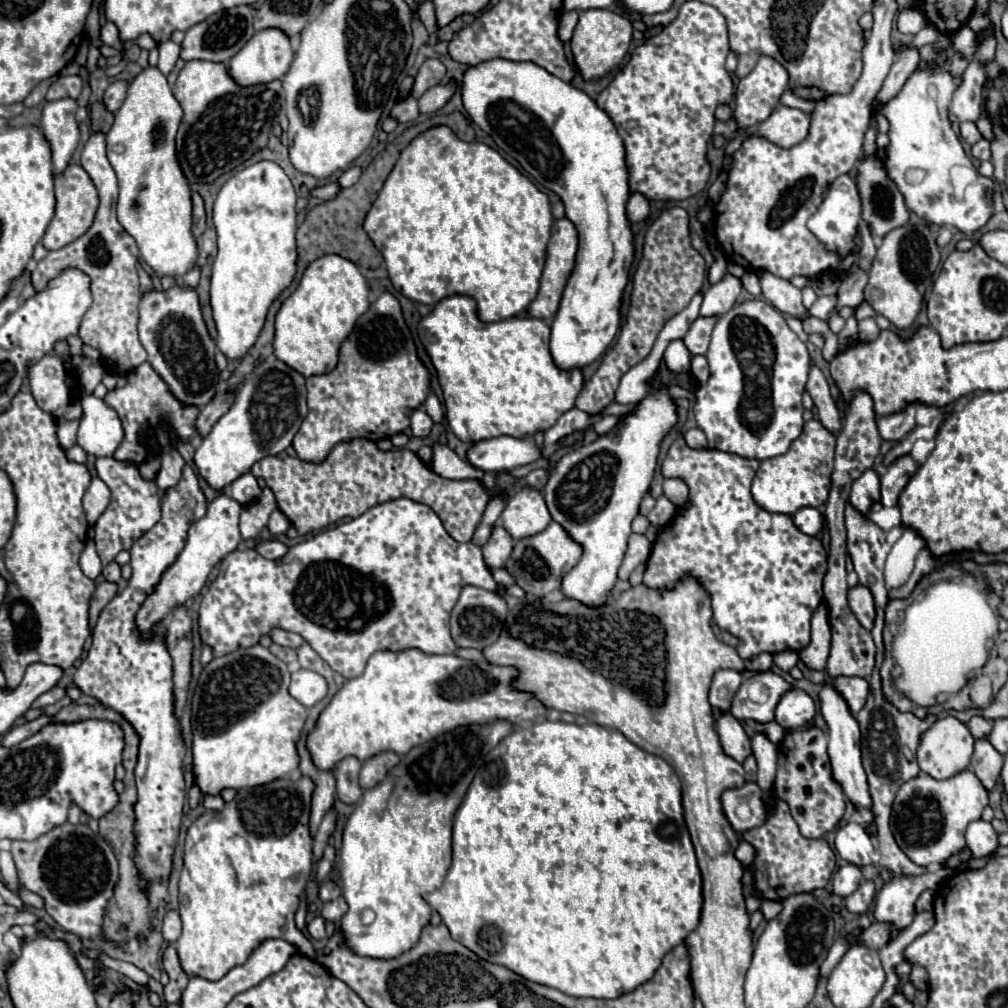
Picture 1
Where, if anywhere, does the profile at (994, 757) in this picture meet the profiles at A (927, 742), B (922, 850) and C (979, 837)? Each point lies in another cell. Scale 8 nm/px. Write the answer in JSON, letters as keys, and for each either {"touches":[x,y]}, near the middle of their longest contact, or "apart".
{"A":{"touches":[972,753]},"B":{"touches":[979,780]},"C":"apart"}

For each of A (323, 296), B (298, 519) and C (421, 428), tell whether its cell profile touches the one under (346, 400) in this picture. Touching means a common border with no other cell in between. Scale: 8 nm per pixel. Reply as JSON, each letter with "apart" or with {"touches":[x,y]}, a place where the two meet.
{"A":{"touches":[341,344]},"B":{"touches":[333,448]},"C":{"touches":[411,414]}}

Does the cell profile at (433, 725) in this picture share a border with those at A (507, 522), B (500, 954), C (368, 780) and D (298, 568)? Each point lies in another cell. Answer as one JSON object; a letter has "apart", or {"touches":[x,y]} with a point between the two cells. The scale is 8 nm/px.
{"A":"apart","B":{"touches":[531,722]},"C":{"touches":[383,751]},"D":{"touches":[402,649]}}

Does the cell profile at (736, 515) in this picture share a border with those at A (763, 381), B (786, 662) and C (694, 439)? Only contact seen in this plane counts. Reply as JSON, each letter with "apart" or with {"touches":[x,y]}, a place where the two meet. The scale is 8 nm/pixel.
{"A":{"touches":[733,453]},"B":{"touches":[786,650]},"C":{"touches":[689,446]}}

